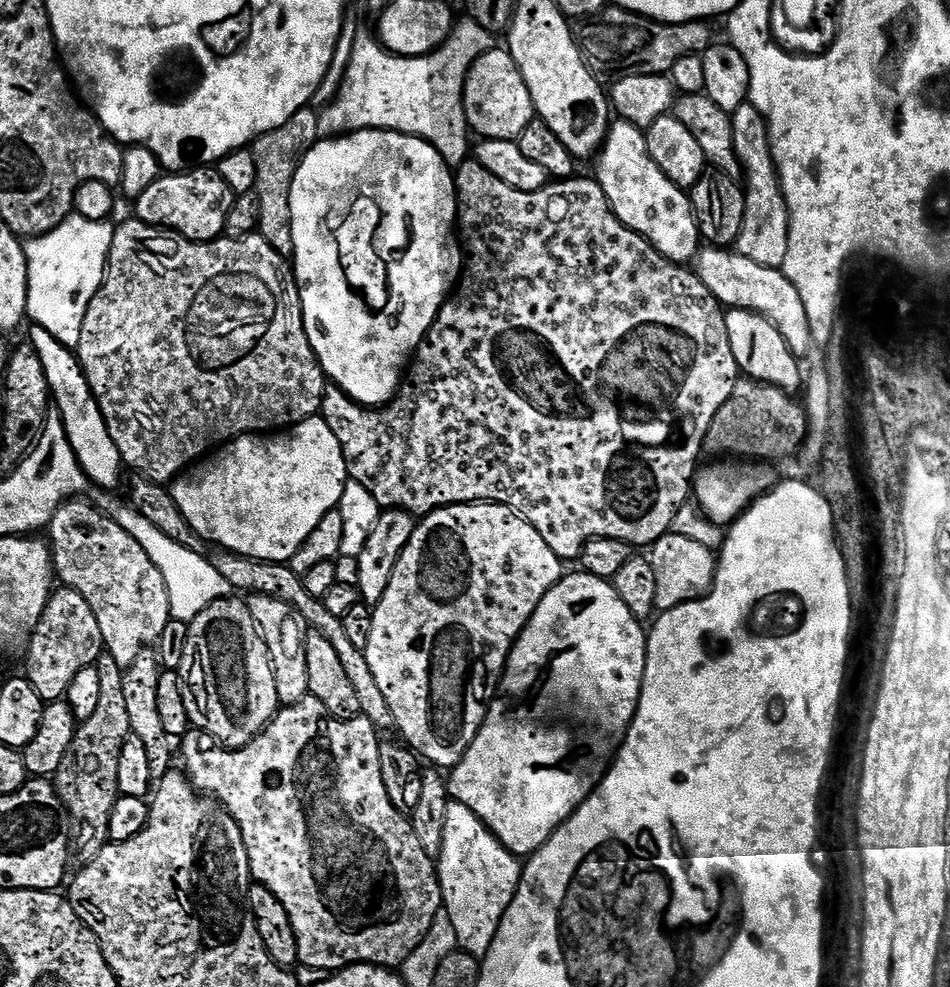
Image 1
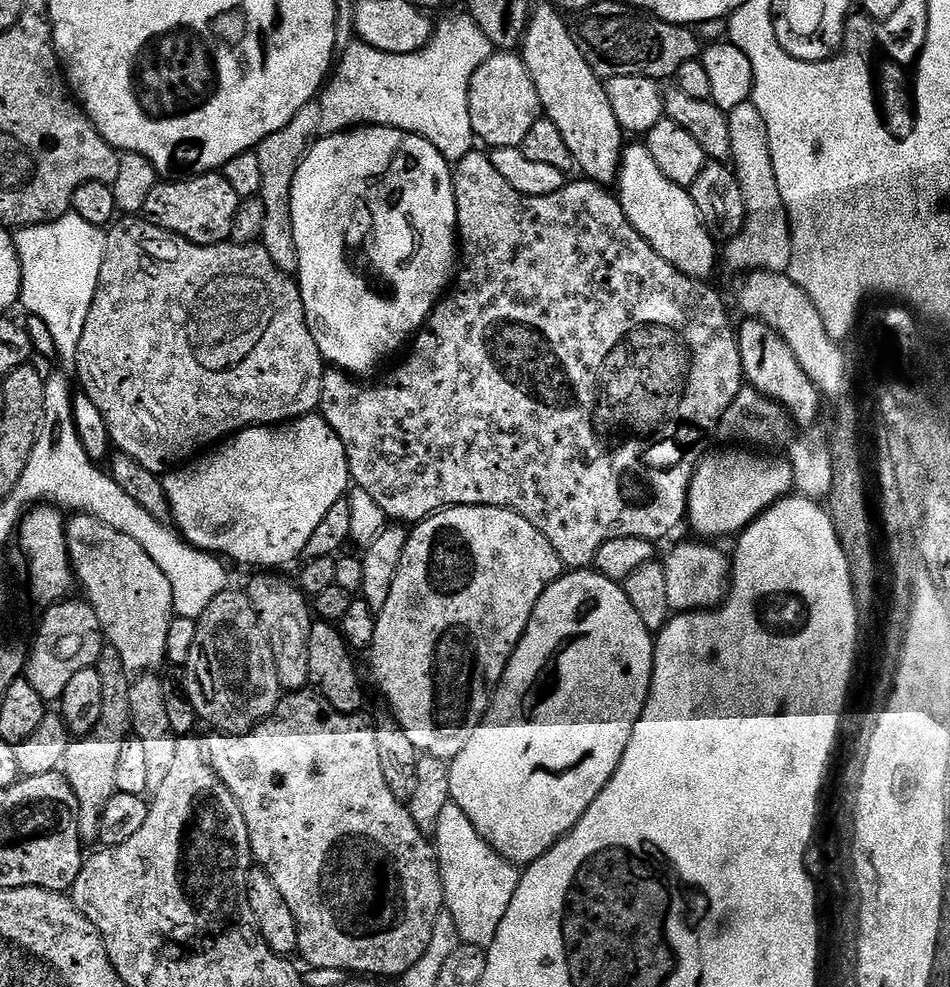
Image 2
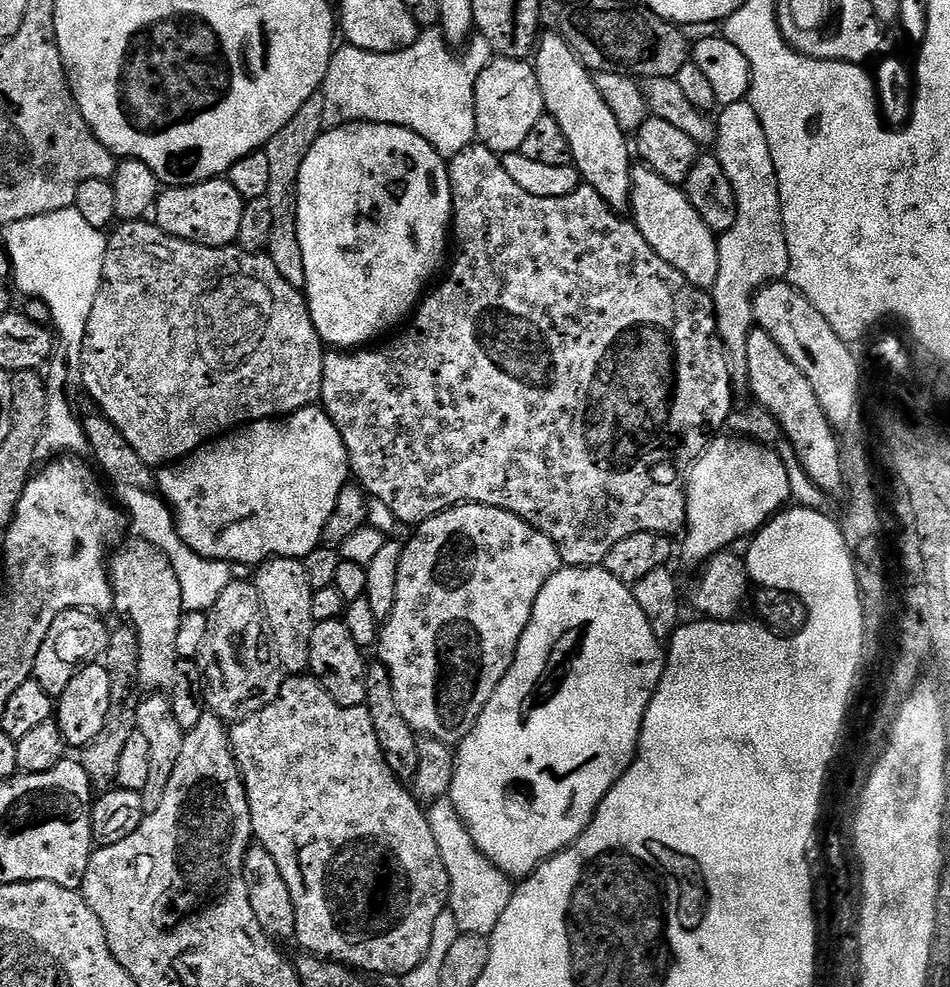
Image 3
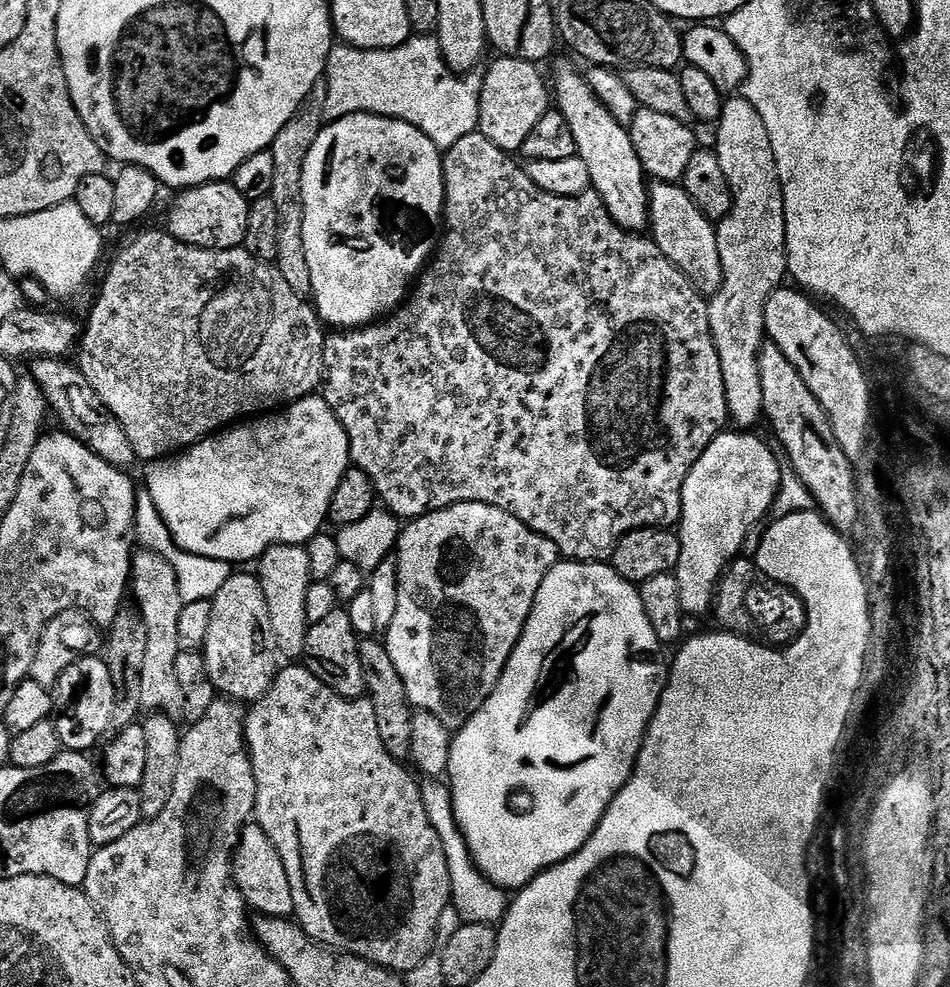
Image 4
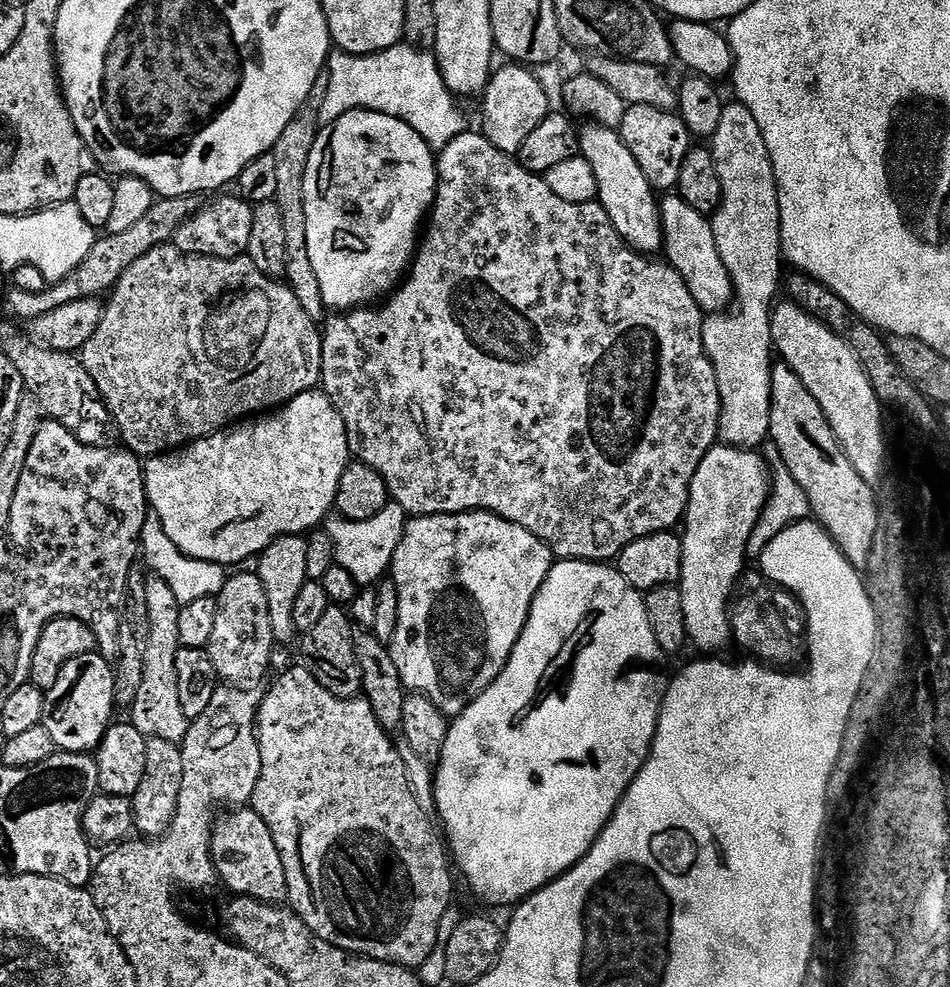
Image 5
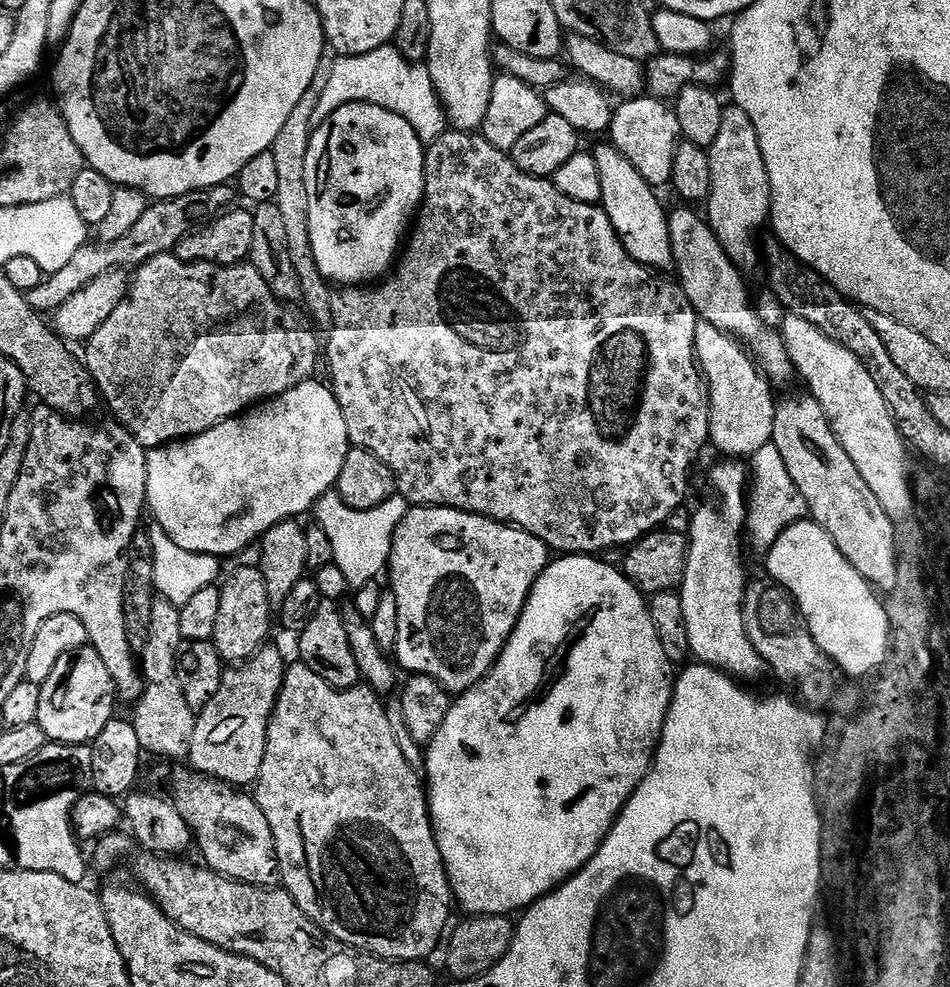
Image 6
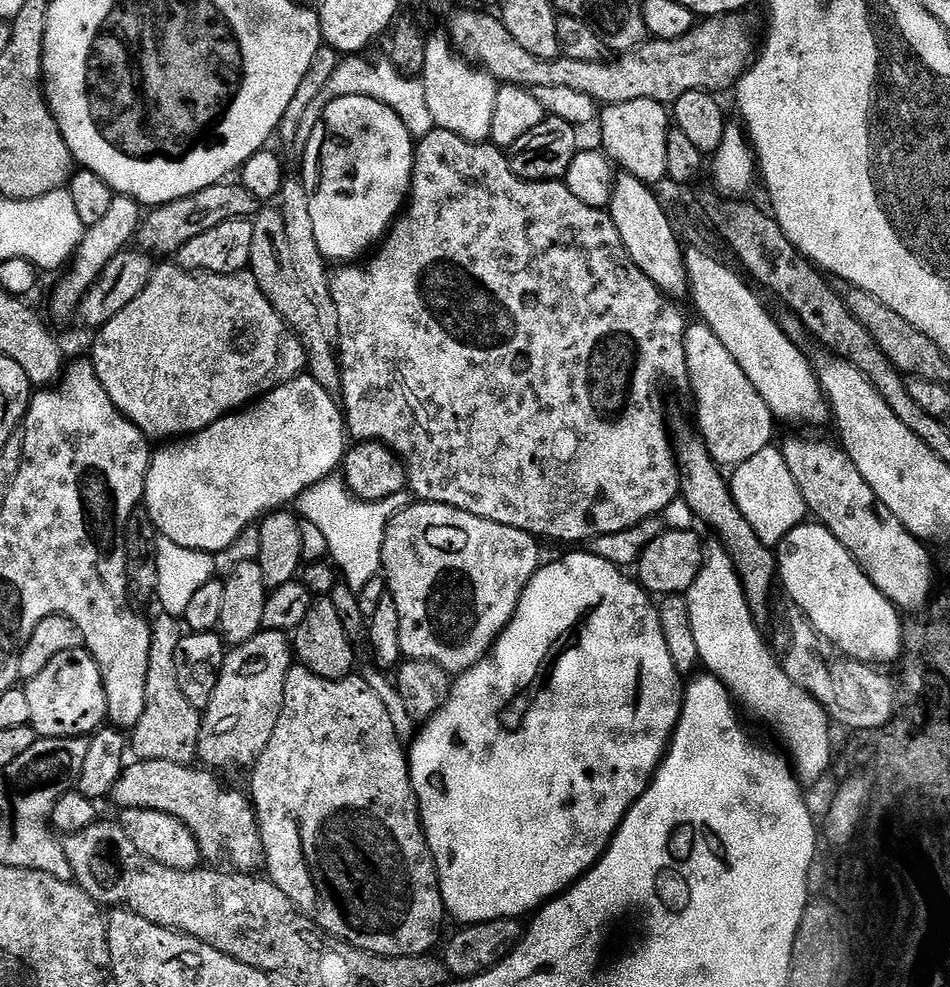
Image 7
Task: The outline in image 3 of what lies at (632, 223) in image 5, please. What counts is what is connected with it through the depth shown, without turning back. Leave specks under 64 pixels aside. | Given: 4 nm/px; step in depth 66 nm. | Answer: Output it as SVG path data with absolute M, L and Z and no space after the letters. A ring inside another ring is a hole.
M559 34L541 35L534 53L534 67L538 86L542 86L544 111L555 118L558 126L562 126L562 134L566 134L566 142L570 142L572 164L580 171L581 181L587 187L598 190L598 194L602 194L604 201L615 212L627 213L632 202L634 156L630 151L629 137L622 130L622 126L618 126L618 118L614 118L614 110L610 110L610 106L606 106L606 98L598 94L595 75L577 58L576 51Z

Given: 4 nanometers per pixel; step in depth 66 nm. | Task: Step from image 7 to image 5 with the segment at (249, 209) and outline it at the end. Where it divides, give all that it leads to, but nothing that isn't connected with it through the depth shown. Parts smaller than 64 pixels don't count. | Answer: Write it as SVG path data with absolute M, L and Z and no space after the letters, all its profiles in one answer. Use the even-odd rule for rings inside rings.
M199 195L157 198L137 224L126 230L108 232L96 239L90 254L86 254L86 258L82 258L80 265L66 274L66 278L49 283L40 293L23 292L22 289L13 287L8 296L9 310L24 322L30 322L34 318L42 318L42 314L58 310L58 306L66 306L75 300L100 298L111 293L122 274L126 274L126 270L130 270L130 266L134 266L134 262L138 262L142 254L148 254L150 250L169 243L178 226L182 226L182 222L190 219L201 207Z

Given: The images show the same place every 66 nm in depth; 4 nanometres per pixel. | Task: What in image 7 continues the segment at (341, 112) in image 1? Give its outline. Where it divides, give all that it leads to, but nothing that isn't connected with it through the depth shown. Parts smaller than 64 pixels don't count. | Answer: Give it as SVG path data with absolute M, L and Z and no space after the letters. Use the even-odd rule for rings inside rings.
M364 58L341 59L336 65L334 74L330 74L327 91L332 94L359 94L374 98L378 102L382 102L382 106L390 106L390 110L394 110L394 114L398 114L398 118L402 118L406 130L410 130L410 134L414 138L430 134L434 125L430 106L426 106L423 79L402 76L388 58L378 61L377 64L360 59Z

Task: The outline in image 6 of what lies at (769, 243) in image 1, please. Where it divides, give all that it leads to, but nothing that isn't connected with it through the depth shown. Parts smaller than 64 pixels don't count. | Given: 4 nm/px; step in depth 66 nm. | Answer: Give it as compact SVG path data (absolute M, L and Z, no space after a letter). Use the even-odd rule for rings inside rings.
M735 106L725 107L722 114L722 127L718 130L718 138L714 138L712 147L708 149L708 157L710 158L710 180L712 182L712 192L708 195L706 201L706 219L708 225L714 230L714 234L718 238L718 242L722 246L722 250L726 250L726 254L732 261L736 263L736 267L741 270L747 270L747 268L761 267L762 264L762 252L758 247L758 240L756 244L756 235L760 232L760 227L769 223L772 215L772 191L770 190L770 174L766 174L766 162L762 158L762 146L758 142L758 130L754 130L754 122L750 122L750 114L746 114L746 110L737 108ZM703 322L697 323L694 334L696 362L700 366L710 402L711 447L716 447L724 458L751 458L772 442L774 414L778 403L772 397L773 385L768 383L748 348L734 335Z

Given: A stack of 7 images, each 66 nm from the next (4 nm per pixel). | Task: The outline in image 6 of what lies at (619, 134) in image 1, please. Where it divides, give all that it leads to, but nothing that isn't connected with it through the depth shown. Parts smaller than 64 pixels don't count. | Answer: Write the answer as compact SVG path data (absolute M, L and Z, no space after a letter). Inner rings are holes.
M679 207L671 209L668 218L672 262L678 282L683 286L686 298L690 298L697 317L703 323L718 326L723 332L743 340L769 384L790 383L794 380L794 369L790 354L786 354L784 339L775 327L767 328L763 318L748 305L748 288L740 277L743 276L741 269L728 257L726 250L722 250L707 219L691 207Z

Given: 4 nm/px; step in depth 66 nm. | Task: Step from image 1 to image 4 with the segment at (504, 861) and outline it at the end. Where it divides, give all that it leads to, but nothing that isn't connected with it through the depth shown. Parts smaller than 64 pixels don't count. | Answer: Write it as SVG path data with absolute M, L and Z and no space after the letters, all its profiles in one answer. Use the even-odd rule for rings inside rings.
M428 778L420 784L422 806L426 806L426 818L430 818L430 826L442 838L442 851L446 854L446 866L450 866L451 905L458 910L465 924L499 925L508 911L510 896L497 884L491 884L478 870L474 858L464 841L464 835L456 824L456 815L452 809L452 790L443 779Z

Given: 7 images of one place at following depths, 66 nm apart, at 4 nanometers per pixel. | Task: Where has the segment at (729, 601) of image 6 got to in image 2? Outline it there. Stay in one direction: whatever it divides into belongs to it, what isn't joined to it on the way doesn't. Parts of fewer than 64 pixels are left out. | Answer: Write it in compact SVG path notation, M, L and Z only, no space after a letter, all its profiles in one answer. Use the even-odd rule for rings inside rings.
M728 450L732 452L716 452L705 455L696 465L696 473L692 476L692 484L688 487L687 523L691 531L700 538L716 538L712 536L732 536L744 531L753 524L766 509L779 505L785 496L793 491L791 462L787 458L775 460L775 455L761 454L756 450Z

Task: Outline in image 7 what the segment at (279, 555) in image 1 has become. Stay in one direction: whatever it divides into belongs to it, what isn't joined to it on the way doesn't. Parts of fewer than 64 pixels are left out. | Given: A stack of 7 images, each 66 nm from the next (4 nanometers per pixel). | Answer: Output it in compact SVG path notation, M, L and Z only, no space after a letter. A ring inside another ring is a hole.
M301 374L296 379L278 386L272 392L268 392L260 397L259 400L235 412L229 412L227 416L223 416L218 422L206 426L206 430L193 432L187 438L176 438L163 446L157 447L160 449L157 452L155 449L150 456L148 480L144 483L143 503L148 509L148 515L151 516L152 523L156 525L163 539L174 542L178 546L186 546L190 550L215 554L230 547L243 531L255 525L257 521L267 516L269 512L287 509L291 505L288 504L291 500L292 503L299 501L300 497L310 491L318 482L329 479L335 473L332 471L335 468L337 471L341 467L346 451L344 436L346 440L346 421L337 397L331 392L322 390L322 386L318 386L318 382L314 382L312 376Z

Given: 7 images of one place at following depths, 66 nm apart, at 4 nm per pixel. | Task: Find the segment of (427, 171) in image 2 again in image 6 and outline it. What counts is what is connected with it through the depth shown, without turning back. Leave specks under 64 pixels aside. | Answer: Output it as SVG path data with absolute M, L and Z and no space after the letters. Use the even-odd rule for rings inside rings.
M353 102L334 110L334 114L330 114L330 118L326 118L326 122L315 125L310 150L306 154L306 194L310 194L310 246L314 250L314 262L318 262L318 270L325 280L336 286L364 286L389 275L390 269L397 263L398 253L406 240L406 233L409 231L420 205L424 202L425 151L426 145L418 138L414 126L410 126L410 122L406 122L406 118L402 118L382 106Z

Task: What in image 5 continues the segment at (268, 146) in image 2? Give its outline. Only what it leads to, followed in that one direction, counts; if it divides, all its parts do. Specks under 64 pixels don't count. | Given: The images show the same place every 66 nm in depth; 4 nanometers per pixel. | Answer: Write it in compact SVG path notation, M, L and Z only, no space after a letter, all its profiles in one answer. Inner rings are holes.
M327 75L320 76L314 82L314 90L310 90L308 100L290 118L290 126L282 130L282 138L272 147L278 190L276 205L282 210L282 219L286 225L286 283L291 288L294 298L298 298L302 310L310 314L310 318L320 322L325 319L326 309L322 298L322 286L318 286L318 274L314 274L314 266L310 262L310 250L306 246L306 202L304 201L304 183L306 182L306 166L310 162L310 150L314 150L314 142L320 129L320 107L322 98L326 98Z

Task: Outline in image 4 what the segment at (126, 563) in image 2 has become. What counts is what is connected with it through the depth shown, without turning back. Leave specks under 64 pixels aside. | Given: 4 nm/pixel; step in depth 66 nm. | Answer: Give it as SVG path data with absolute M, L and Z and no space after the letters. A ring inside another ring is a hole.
M140 550L132 557L130 596L146 622L146 662L142 662L142 709L147 712L180 712L182 689L174 671L174 662L180 653L178 646L178 614L185 603L178 590L178 574L162 554Z

